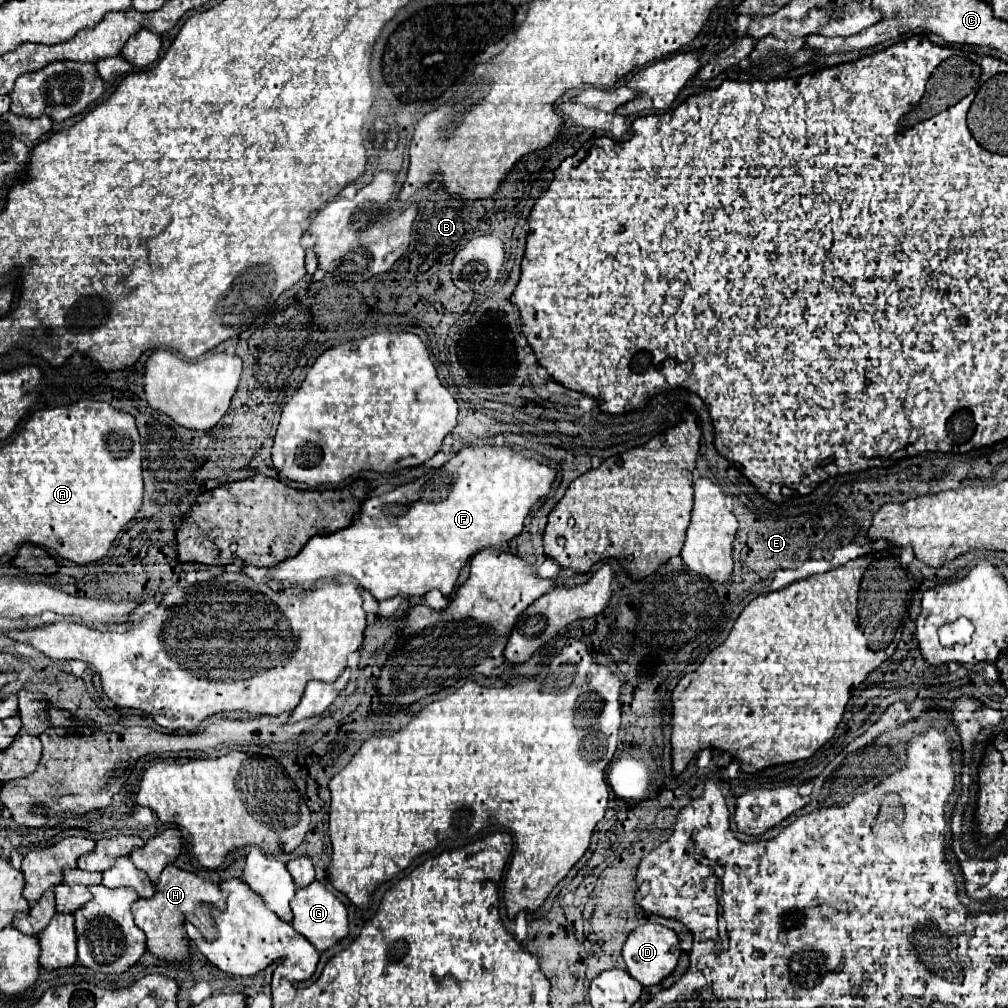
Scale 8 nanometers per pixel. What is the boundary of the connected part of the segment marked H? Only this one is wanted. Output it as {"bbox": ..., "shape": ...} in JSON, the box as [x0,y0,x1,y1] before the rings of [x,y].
{"bbox":[132,866,226,960],"shape":[[[166,866],[160,874],[158,882],[154,884],[154,896],[148,900],[138,898],[136,904],[132,904],[132,912],[136,918],[138,928],[144,930],[148,938],[148,950],[156,954],[162,960],[184,960],[190,952],[186,946],[186,930],[184,920],[194,913],[194,910],[208,910],[206,902],[214,904],[216,908],[224,910],[226,896],[218,890],[218,886],[210,880],[202,880],[190,872],[178,870],[176,866]]]}

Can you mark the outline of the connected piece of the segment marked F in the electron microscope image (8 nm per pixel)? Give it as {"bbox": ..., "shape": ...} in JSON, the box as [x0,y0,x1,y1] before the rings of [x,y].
{"bbox":[274,446,556,600],"shape":[[[466,446],[444,466],[430,470],[426,476],[398,486],[382,496],[368,498],[362,504],[354,524],[348,528],[328,536],[310,538],[310,542],[294,558],[280,564],[274,580],[284,582],[286,586],[300,584],[302,588],[312,588],[314,582],[334,578],[342,572],[356,578],[358,584],[372,592],[376,600],[394,598],[398,594],[424,596],[432,588],[438,588],[444,596],[450,596],[462,566],[470,556],[484,548],[494,548],[508,542],[522,532],[530,508],[550,492],[554,478],[556,468],[540,464],[510,446]]]}

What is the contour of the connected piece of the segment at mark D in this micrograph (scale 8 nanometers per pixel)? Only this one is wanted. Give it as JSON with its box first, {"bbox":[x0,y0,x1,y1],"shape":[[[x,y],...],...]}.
{"bbox":[622,922,680,986],"shape":[[[646,922],[628,934],[628,938],[622,946],[622,958],[626,962],[626,970],[630,972],[632,978],[636,978],[642,986],[654,986],[676,968],[676,962],[680,958],[680,942],[678,942],[678,936],[674,930],[670,930],[662,924]]]}

